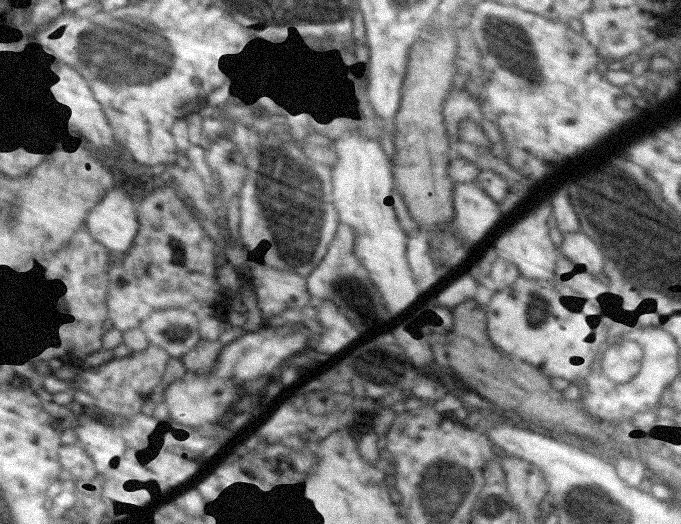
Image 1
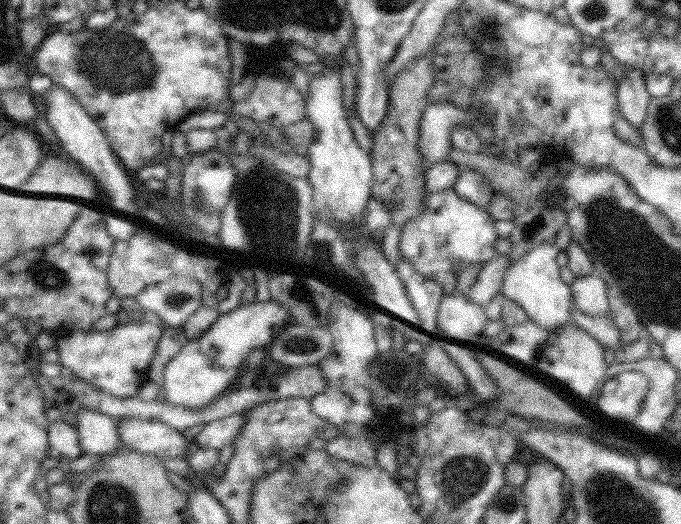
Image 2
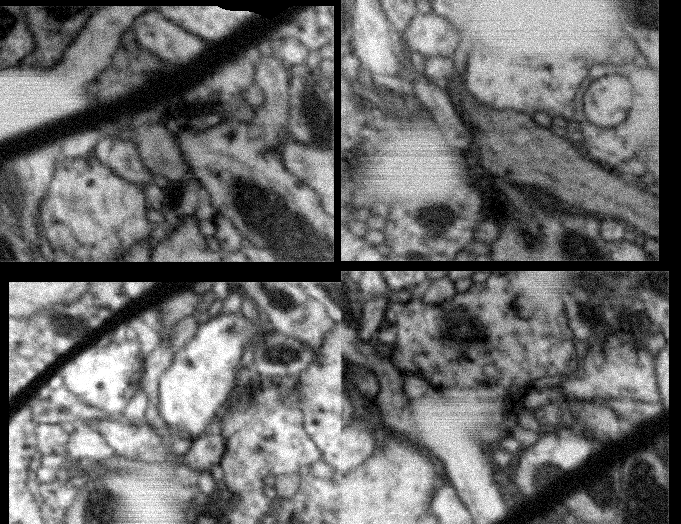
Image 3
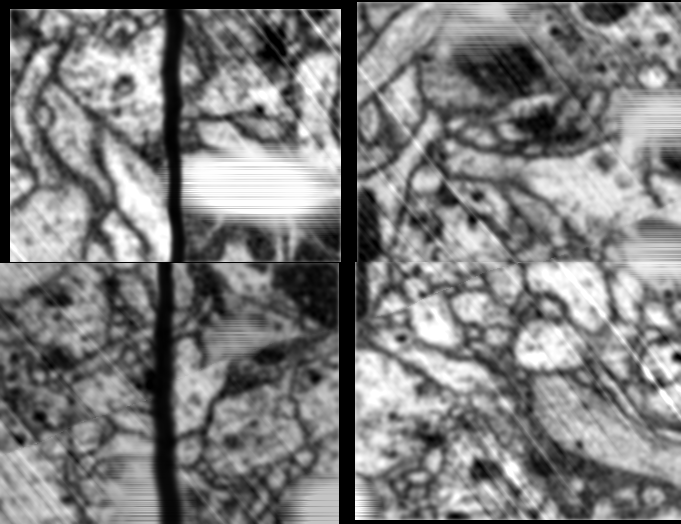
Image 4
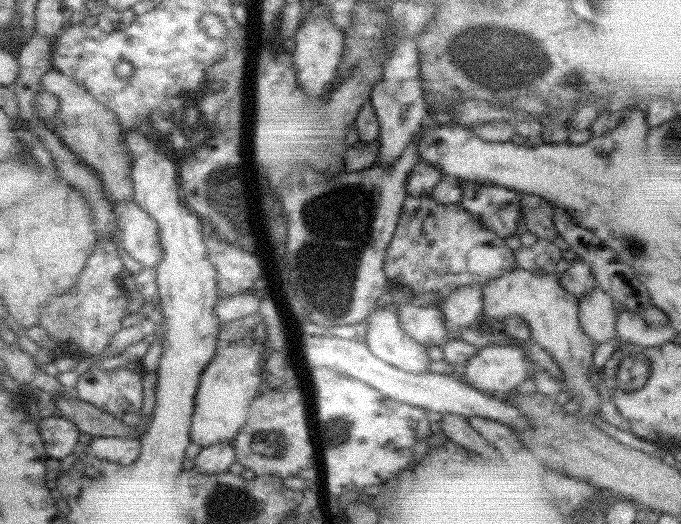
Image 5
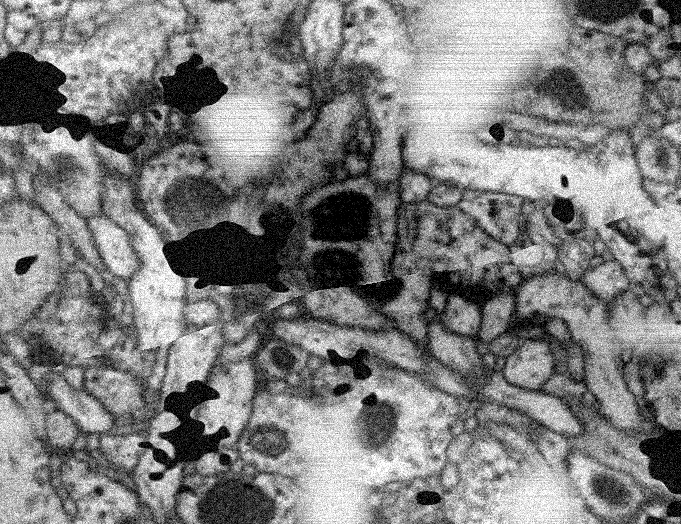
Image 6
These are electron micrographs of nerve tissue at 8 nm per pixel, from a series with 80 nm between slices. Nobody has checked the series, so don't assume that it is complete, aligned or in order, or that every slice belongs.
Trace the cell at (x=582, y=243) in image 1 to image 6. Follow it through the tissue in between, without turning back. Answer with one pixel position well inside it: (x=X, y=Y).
(x=628, y=317)

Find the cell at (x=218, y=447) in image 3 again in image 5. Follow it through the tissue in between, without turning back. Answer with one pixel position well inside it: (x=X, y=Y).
(x=217, y=458)

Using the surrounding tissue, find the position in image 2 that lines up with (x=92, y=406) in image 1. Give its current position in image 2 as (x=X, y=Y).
(x=86, y=380)

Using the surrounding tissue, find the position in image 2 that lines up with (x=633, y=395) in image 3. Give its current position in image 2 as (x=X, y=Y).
(x=280, y=118)

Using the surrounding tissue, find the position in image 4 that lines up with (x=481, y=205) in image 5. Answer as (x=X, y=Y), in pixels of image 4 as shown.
(x=483, y=211)

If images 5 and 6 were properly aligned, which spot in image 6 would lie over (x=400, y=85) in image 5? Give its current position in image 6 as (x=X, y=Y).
(x=397, y=88)

